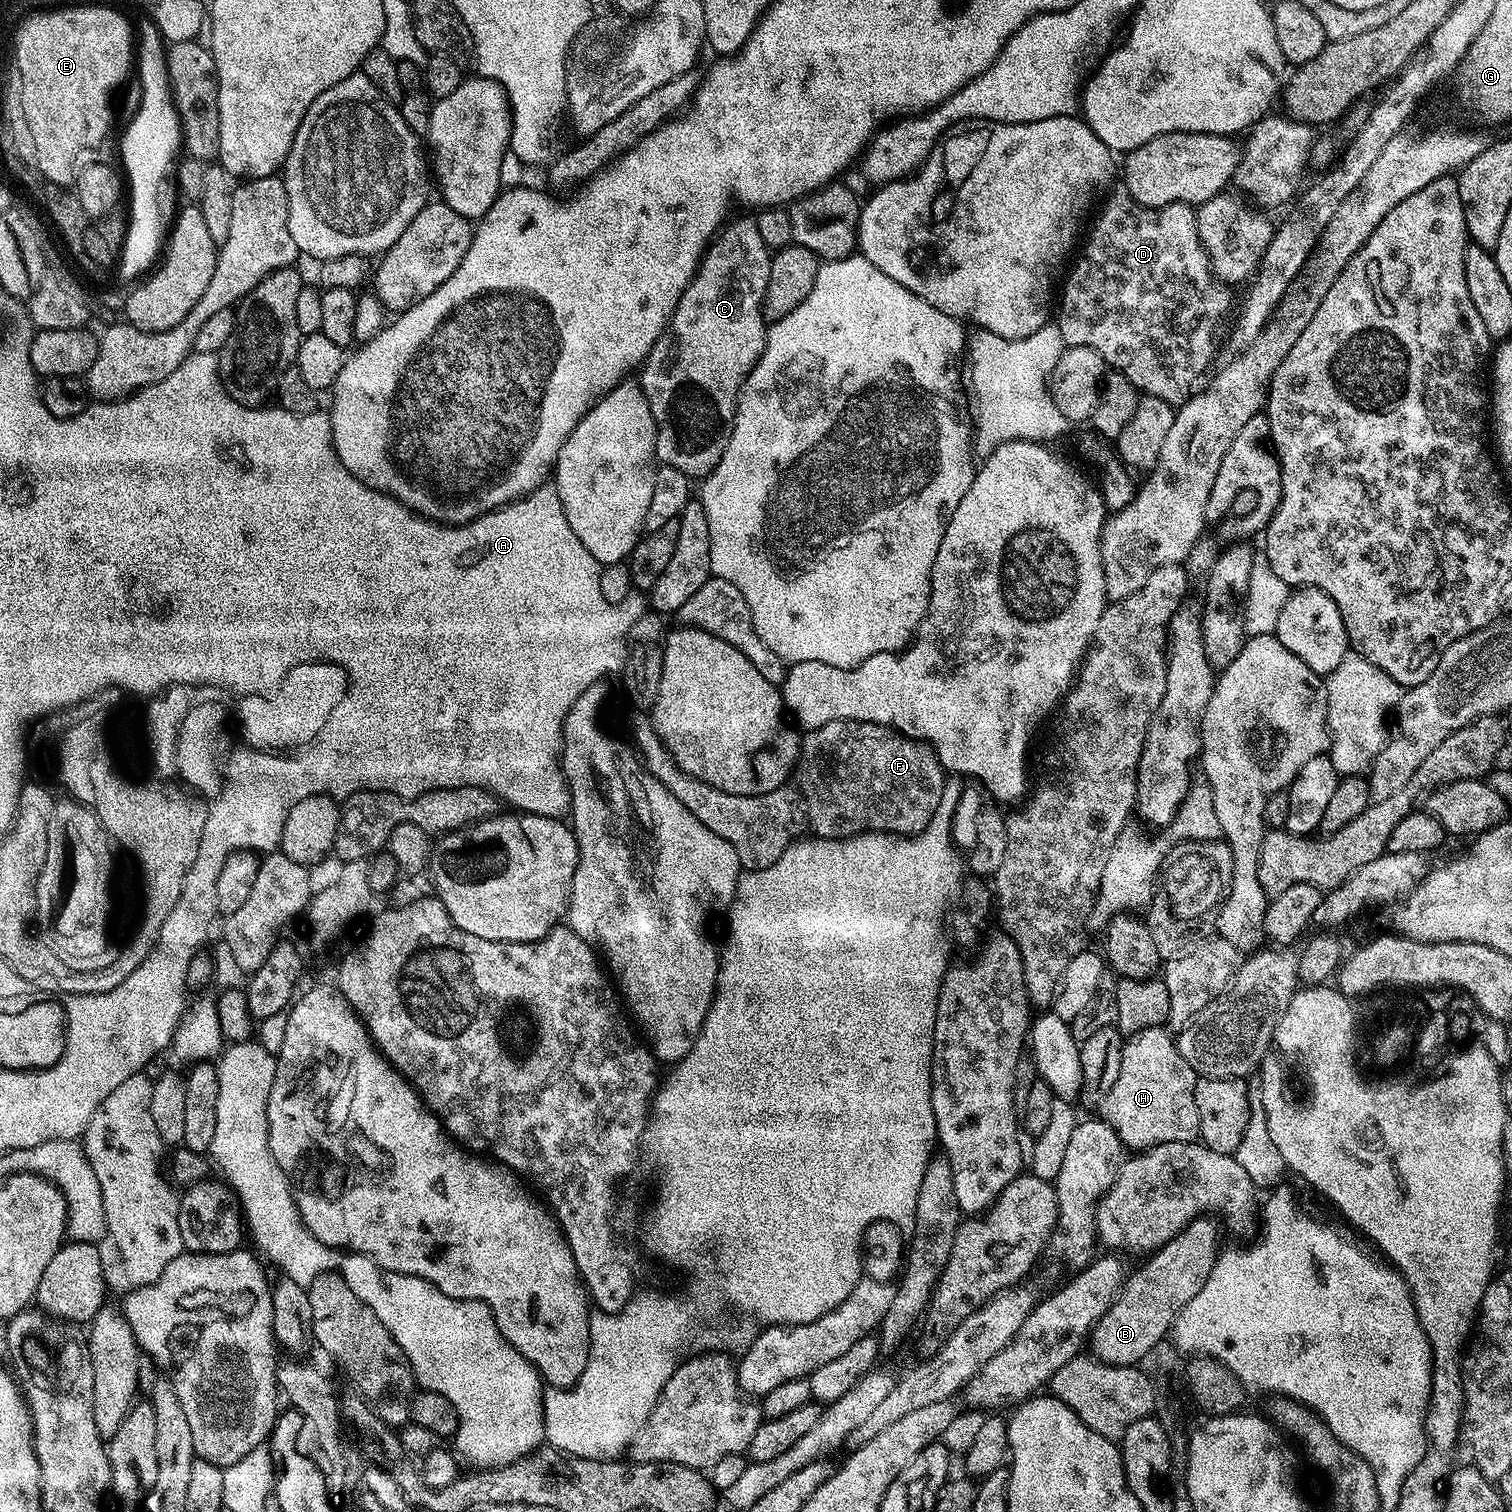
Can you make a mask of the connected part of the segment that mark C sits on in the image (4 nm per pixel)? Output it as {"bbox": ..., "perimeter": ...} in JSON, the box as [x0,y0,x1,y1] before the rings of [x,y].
{"bbox":[638,216,773,478],"perimeter":[[[740,216],[729,219],[716,233],[713,241],[700,257],[700,266],[696,270],[692,281],[686,286],[678,306],[674,310],[672,320],[668,323],[666,331],[658,338],[658,342],[652,348],[652,353],[644,361],[638,372],[638,383],[640,389],[646,394],[646,402],[650,406],[650,414],[656,423],[656,460],[666,466],[674,466],[674,470],[682,470],[689,478],[703,478],[708,476],[718,466],[722,454],[726,450],[726,442],[732,437],[732,427],[736,417],[736,400],[740,397],[740,387],[744,385],[744,380],[752,373],[752,367],[760,361],[760,356],[764,352],[764,337],[766,335],[766,313],[764,311],[764,295],[766,286],[770,282],[770,266],[772,265],[773,253],[762,242],[758,235],[758,226],[755,219]]]}

